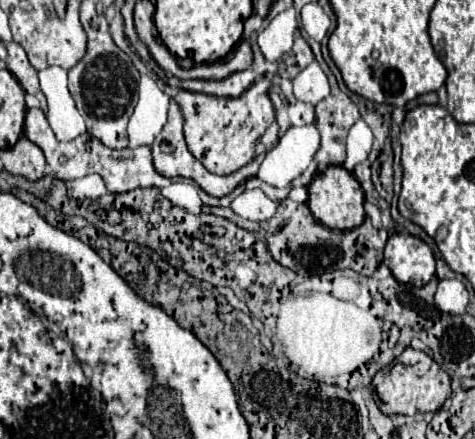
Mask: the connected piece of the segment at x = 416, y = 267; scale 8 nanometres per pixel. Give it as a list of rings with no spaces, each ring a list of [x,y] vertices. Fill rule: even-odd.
[[[392,234],[386,242],[384,264],[400,284],[422,288],[434,278],[434,254],[426,242],[410,234]]]

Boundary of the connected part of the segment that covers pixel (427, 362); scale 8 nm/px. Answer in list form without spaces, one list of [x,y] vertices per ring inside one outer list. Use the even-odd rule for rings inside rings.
[[[406,348],[392,364],[378,370],[372,380],[372,386],[378,396],[378,408],[386,416],[416,416],[436,412],[450,396],[450,376],[426,352],[414,348]]]

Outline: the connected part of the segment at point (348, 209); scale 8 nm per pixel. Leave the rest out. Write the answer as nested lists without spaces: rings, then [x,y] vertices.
[[[328,166],[322,174],[316,174],[308,186],[308,206],[314,218],[330,230],[352,230],[358,228],[364,218],[364,192],[358,180],[344,166]]]

